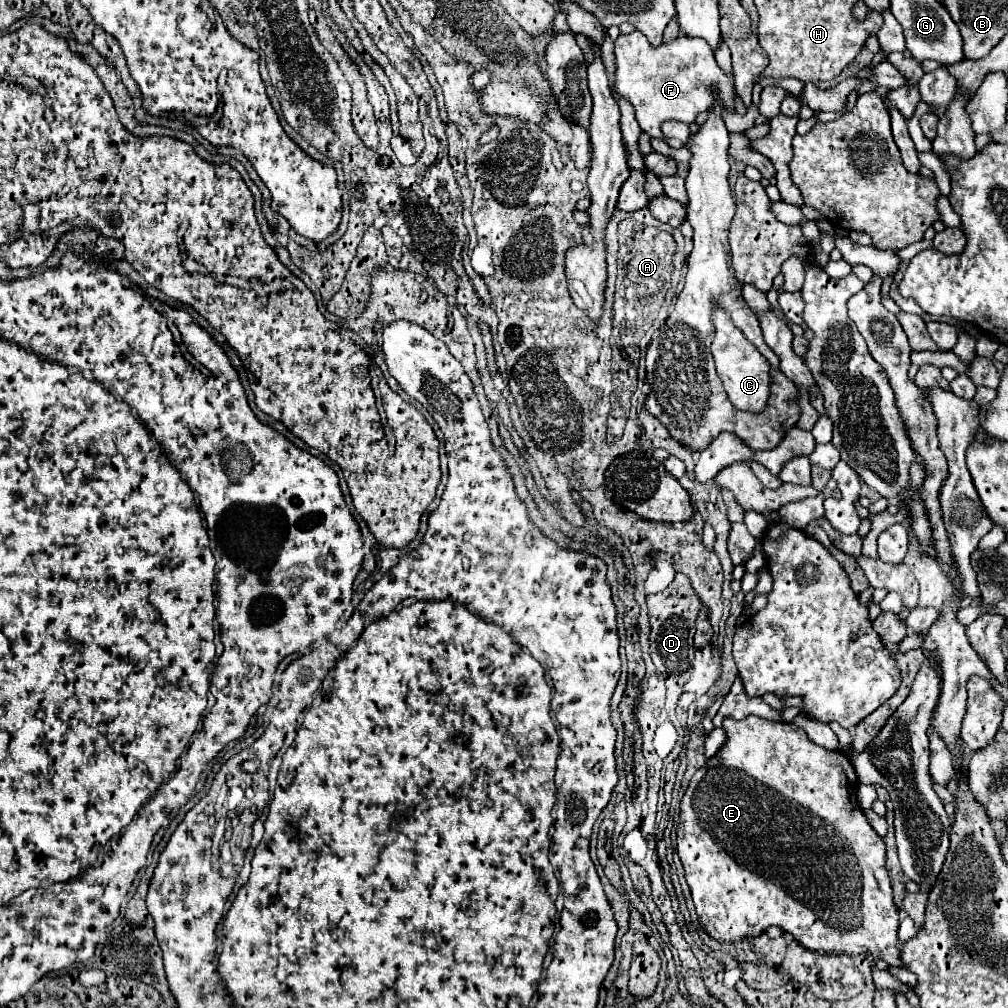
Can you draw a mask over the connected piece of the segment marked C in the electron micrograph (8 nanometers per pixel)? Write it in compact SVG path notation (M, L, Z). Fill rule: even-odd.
M714 303L712 323L714 323L714 329L716 329L716 335L714 335L714 341L712 341L712 355L714 355L714 361L716 361L718 377L724 383L724 389L728 393L730 403L734 403L734 407L738 407L740 411L748 411L748 413L764 411L766 403L770 399L770 383L772 383L770 363L742 335L742 331L738 331L738 327L734 327L732 319L718 307L718 303Z

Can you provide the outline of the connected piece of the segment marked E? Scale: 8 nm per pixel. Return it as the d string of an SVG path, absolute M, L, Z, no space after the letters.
M746 717L744 721L726 719L722 723L726 731L726 743L722 749L706 761L702 769L690 779L690 785L680 803L680 821L678 821L678 855L684 867L684 877L692 891L692 901L696 905L700 927L720 943L736 943L742 939L754 939L754 935L762 935L766 927L778 925L784 933L792 935L802 947L810 951L826 951L826 953L844 953L844 955L872 955L874 959L882 959L892 967L900 967L900 951L896 949L896 931L898 931L898 909L892 901L892 885L884 867L884 841L870 827L864 811L856 801L856 773L846 753L828 751L824 747L814 745L806 733L792 723L766 721L762 717Z

